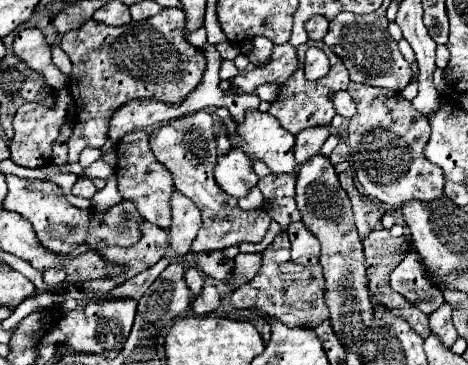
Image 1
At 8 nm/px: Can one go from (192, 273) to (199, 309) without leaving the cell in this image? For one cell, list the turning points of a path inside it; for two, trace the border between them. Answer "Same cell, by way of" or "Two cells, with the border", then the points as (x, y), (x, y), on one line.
Two cells, with the border (192, 296), (197, 297), (201, 293), (204, 281), (206, 279)

